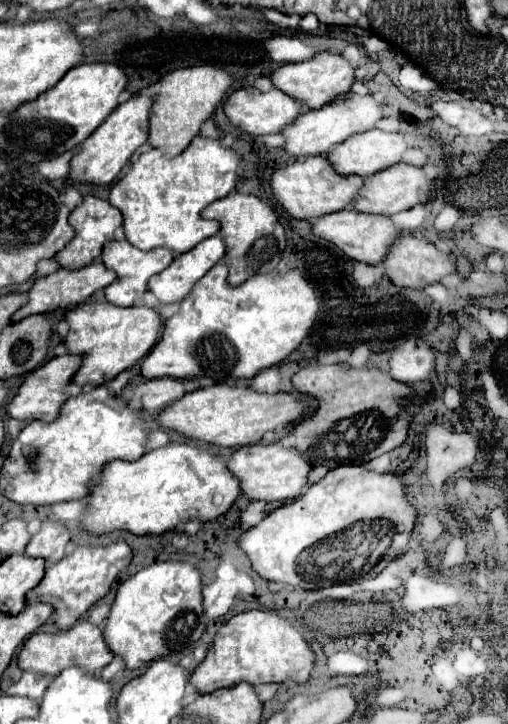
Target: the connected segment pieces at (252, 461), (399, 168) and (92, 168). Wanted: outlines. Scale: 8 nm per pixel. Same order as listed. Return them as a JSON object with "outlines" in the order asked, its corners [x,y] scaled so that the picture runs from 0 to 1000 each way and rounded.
{"outlines":[[[[500,613],[480,616],[461,624],[461,630],[449,635],[445,646],[469,660],[472,680],[492,691],[524,691],[524,693],[555,693],[583,688],[594,674],[602,671],[602,657],[614,649],[610,638],[591,630],[579,619],[559,619],[555,613]]],[[[783,224],[772,227],[768,232],[756,232],[752,238],[740,238],[736,243],[724,243],[717,249],[713,262],[705,265],[705,271],[697,271],[693,285],[705,293],[720,293],[720,296],[756,296],[756,298],[772,298],[780,293],[791,290],[807,290],[811,285],[827,282],[827,265],[839,262],[843,265],[843,249],[831,240],[827,232]]],[[[260,133],[252,141],[236,144],[193,177],[181,182],[161,199],[157,207],[138,221],[138,238],[134,251],[157,251],[157,254],[189,254],[209,257],[217,254],[240,229],[256,221],[260,210],[280,202],[291,191],[291,157],[299,149],[299,133]]]]}

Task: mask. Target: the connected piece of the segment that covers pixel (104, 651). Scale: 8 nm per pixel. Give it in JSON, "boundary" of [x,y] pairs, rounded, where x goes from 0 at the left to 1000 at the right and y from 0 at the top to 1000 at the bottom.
{"boundary":[[[154,859],[134,870],[110,870],[110,873],[75,873],[63,876],[51,890],[43,892],[35,903],[35,923],[51,928],[71,928],[71,931],[91,931],[91,934],[114,934],[126,923],[154,920],[169,931],[189,931],[205,920],[220,914],[224,903],[213,898],[201,870],[177,859]]]}

